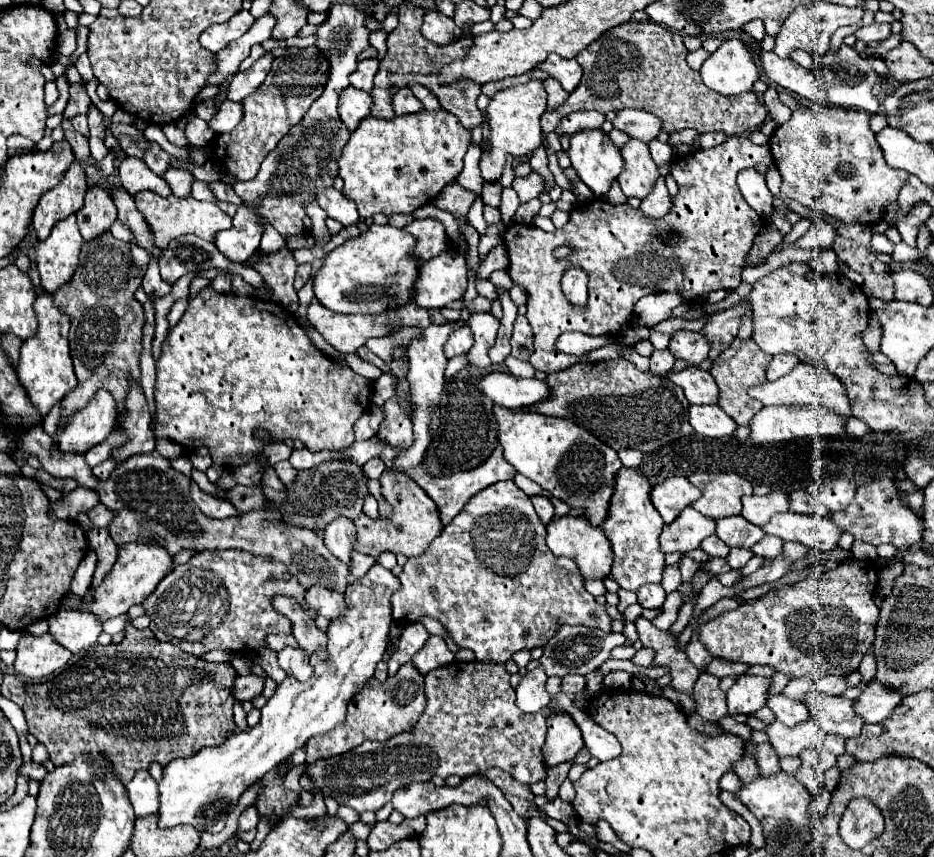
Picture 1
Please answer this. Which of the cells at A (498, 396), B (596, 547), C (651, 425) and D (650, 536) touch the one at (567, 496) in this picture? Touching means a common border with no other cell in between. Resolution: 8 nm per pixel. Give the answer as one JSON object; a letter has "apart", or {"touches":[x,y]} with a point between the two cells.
{"A":{"touches":[507,407]},"B":{"touches":[590,523]},"C":{"touches":[575,423]},"D":{"touches":[610,502]}}

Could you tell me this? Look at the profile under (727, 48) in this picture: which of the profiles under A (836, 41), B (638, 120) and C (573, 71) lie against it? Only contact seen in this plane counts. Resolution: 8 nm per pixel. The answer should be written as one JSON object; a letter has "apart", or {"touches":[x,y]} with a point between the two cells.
{"A":"apart","B":"apart","C":"apart"}

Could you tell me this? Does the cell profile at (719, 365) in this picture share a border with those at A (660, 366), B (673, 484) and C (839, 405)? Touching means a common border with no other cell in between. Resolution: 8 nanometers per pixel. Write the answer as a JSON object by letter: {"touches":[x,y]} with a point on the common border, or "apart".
{"A":"apart","B":"apart","C":{"touches":[754,397]}}

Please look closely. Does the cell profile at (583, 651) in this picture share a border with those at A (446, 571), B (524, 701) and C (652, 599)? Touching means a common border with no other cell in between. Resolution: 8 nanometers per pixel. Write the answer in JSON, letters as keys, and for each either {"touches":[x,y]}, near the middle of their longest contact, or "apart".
{"A":{"touches":[575,624]},"B":{"touches":[543,669]},"C":"apart"}

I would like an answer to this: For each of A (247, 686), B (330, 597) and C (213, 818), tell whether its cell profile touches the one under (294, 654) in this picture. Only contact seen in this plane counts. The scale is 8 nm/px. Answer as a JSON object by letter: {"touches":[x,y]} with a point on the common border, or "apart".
{"A":"apart","B":"apart","C":{"touches":[307,678]}}

